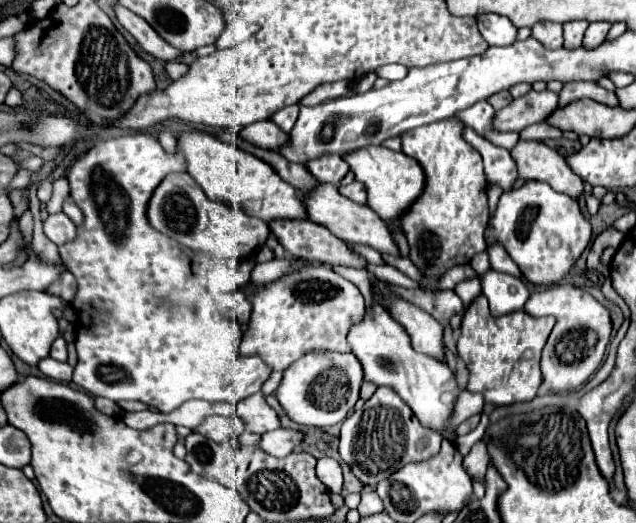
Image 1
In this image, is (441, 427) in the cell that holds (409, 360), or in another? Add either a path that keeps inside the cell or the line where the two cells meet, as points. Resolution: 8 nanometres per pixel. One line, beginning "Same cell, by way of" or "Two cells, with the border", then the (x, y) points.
Same cell, by way of (425, 379)

